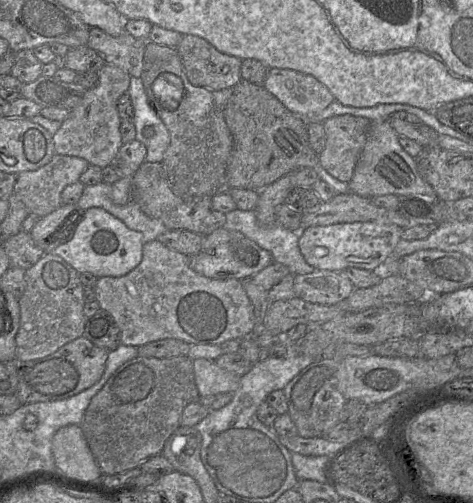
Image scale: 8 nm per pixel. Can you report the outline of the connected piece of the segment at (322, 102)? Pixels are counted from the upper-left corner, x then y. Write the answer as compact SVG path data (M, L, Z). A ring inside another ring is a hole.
M269 69L263 87L288 110L302 117L321 112L335 100L315 77L291 69Z

